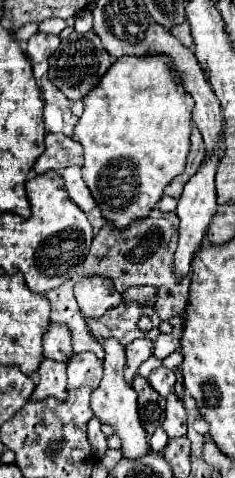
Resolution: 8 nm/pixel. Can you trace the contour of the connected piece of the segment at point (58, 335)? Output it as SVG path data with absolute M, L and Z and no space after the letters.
M49 323L47 333L43 335L43 355L53 361L71 359L71 329L65 323Z

